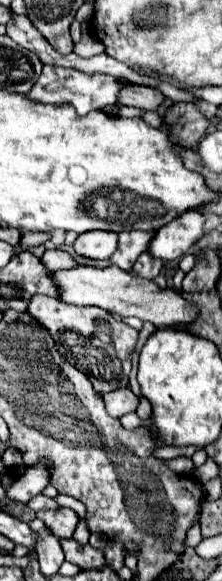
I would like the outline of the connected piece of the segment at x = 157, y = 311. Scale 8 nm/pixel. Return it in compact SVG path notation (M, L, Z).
M77 266L71 270L59 270L53 274L59 294L63 302L77 304L77 306L99 306L111 314L119 314L123 318L135 316L139 320L151 322L157 328L161 326L187 326L197 320L199 308L195 304L189 304L179 290L173 288L159 288L153 280L135 278L135 274L129 274L125 270L119 270L117 266L107 268L93 268L93 266Z

